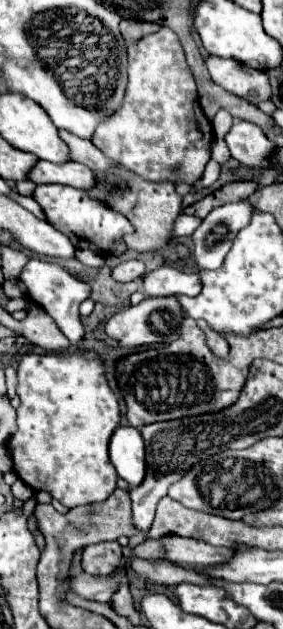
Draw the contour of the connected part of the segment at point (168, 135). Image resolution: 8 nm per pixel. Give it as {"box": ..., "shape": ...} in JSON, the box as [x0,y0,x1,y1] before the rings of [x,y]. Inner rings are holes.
{"box":[91,28,215,186],"shape":[[[161,28],[155,34],[143,36],[135,44],[127,46],[127,72],[129,72],[129,82],[125,88],[125,98],[123,104],[119,106],[117,112],[113,112],[109,118],[105,118],[93,132],[91,142],[113,162],[133,170],[145,180],[151,182],[185,182],[193,186],[203,170],[205,164],[211,158],[211,144],[215,140],[213,136],[213,126],[203,114],[195,90],[195,80],[193,74],[185,62],[185,54],[179,46],[179,38],[167,28]]]}

